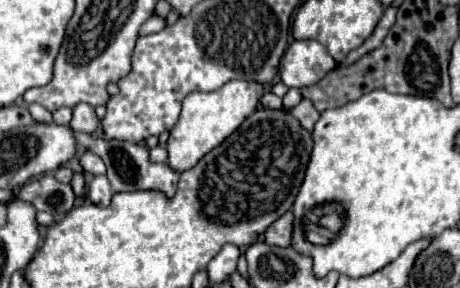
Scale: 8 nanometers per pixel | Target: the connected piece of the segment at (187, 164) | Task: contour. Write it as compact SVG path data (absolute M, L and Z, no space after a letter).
M230 80L220 90L214 92L192 92L182 102L182 112L176 126L170 130L168 138L168 166L176 172L190 170L198 160L220 146L256 108L264 94L258 82Z

